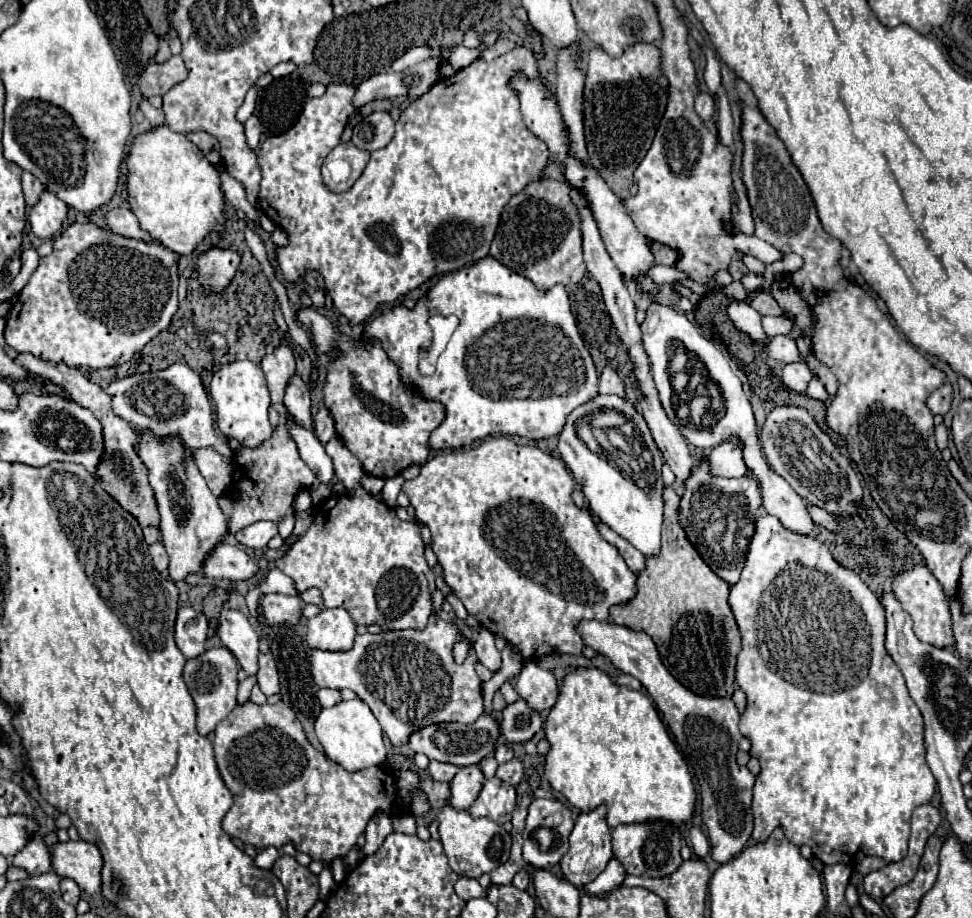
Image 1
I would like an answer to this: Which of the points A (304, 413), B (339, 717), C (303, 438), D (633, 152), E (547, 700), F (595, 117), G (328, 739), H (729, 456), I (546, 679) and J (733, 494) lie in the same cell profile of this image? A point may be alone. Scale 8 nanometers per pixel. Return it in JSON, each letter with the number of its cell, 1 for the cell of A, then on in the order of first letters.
{"A":1,"B":2,"C":3,"D":4,"E":5,"F":4,"G":2,"H":6,"I":5,"J":7}

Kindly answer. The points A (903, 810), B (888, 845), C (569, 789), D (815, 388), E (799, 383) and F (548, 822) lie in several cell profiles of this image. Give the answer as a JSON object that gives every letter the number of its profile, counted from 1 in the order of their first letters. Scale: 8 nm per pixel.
{"A":1,"B":1,"C":2,"D":3,"E":4,"F":5}

